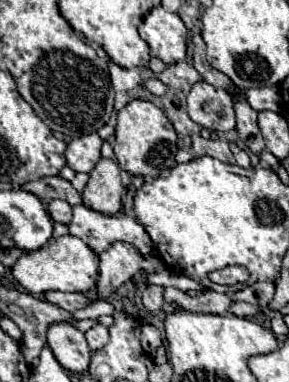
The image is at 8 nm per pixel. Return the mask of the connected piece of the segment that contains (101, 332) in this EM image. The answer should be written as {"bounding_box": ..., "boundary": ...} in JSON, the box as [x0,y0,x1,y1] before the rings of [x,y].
{"bounding_box":[86,324,108,352],"boundary":[[[100,324],[94,326],[94,328],[90,328],[86,332],[86,340],[88,340],[88,346],[90,346],[92,352],[100,350],[108,342],[108,328],[106,326],[100,326]]]}

